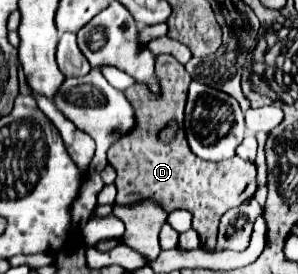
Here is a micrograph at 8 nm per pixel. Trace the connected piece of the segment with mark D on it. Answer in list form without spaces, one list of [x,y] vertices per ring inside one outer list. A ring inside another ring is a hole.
[[[156,57],[156,79],[158,79],[158,85],[160,85],[160,93],[152,93],[148,85],[140,85],[140,83],[136,83],[130,89],[126,89],[126,97],[130,99],[130,103],[134,105],[134,111],[136,111],[136,127],[134,127],[134,131],[122,135],[108,151],[108,161],[110,161],[110,165],[114,165],[114,169],[118,173],[118,177],[116,177],[116,189],[118,189],[116,203],[118,205],[128,205],[128,203],[136,203],[136,201],[140,201],[144,197],[154,197],[168,213],[174,211],[174,209],[188,209],[194,215],[194,229],[200,235],[202,247],[212,251],[216,247],[216,233],[218,233],[220,217],[228,209],[242,205],[248,197],[254,195],[254,189],[256,189],[254,187],[256,167],[248,159],[240,159],[240,155],[238,155],[240,145],[236,150],[236,155],[239,157],[232,157],[232,159],[226,159],[226,161],[210,163],[210,161],[202,161],[200,157],[194,157],[194,153],[188,147],[186,133],[182,129],[184,105],[186,105],[190,75],[186,75],[184,65],[180,65],[174,57]],[[170,119],[180,121],[178,137],[170,145],[162,145],[162,143],[158,143],[156,137],[158,137],[158,131],[162,127],[166,127],[166,123]]]

